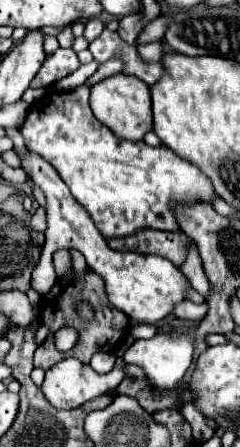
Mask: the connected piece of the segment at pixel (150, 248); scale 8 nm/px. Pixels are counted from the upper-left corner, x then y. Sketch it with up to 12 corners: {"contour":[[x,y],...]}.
{"contour":[[139,229],[107,241],[117,251],[139,251],[185,261],[191,239],[177,231]]}

